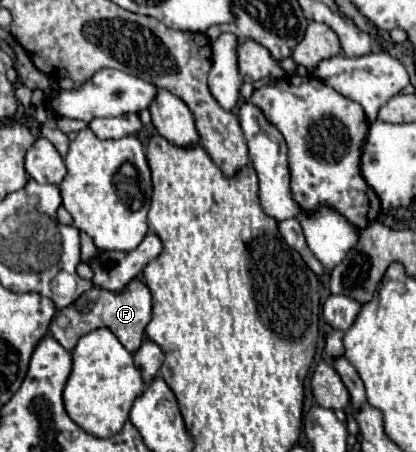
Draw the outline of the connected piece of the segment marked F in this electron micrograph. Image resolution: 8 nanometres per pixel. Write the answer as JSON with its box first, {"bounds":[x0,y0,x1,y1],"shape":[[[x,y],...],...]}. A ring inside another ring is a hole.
{"bounds":[49,280,151,354],"shape":[[[131,280],[129,286],[125,290],[121,290],[121,292],[117,292],[117,294],[115,292],[107,292],[103,288],[91,288],[89,292],[81,294],[71,306],[59,310],[57,316],[63,316],[67,322],[65,322],[65,326],[59,326],[59,322],[53,320],[49,332],[51,332],[51,336],[55,340],[61,342],[63,348],[73,350],[75,344],[77,344],[77,340],[83,334],[89,334],[91,330],[97,330],[97,328],[105,326],[133,354],[133,352],[139,350],[139,346],[143,342],[145,326],[151,320],[151,292],[149,292],[149,288],[141,280]]]}

